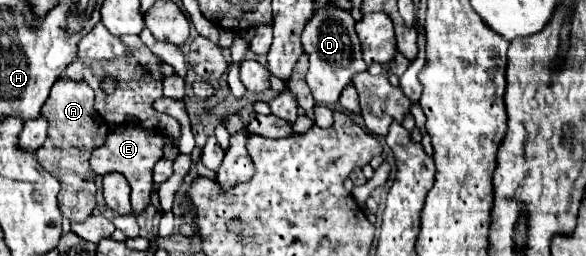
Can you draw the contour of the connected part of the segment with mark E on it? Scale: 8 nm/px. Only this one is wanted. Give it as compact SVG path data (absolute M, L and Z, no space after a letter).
M124 122L116 126L102 148L96 148L90 158L90 168L96 174L110 174L118 172L122 174L131 188L132 211L142 211L150 203L152 191L152 168L154 164L164 156L164 136L158 134L158 130L144 130L138 126L138 122Z

